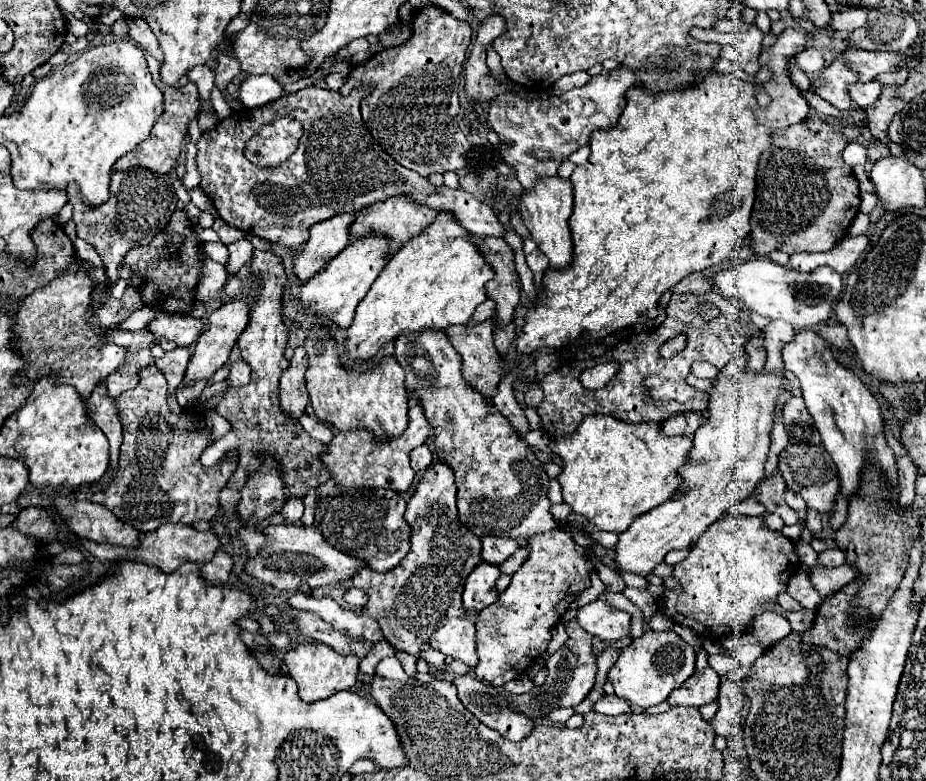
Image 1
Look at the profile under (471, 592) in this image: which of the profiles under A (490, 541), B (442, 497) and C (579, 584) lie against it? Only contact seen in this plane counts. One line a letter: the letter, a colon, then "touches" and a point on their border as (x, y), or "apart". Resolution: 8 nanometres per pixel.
A: touches (490, 563)
B: touches (465, 583)
C: touches (489, 604)

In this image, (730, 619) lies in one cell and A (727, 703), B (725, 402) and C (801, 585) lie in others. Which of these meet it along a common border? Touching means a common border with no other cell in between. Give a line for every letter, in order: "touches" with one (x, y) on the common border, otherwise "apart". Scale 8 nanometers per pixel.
A: apart
B: touches (704, 530)
C: touches (790, 578)

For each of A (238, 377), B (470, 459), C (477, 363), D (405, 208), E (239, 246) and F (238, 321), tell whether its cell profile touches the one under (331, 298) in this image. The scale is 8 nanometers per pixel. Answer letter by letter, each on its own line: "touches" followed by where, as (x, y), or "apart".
A: apart
B: apart
C: apart
D: touches (378, 233)
E: apart
F: apart

